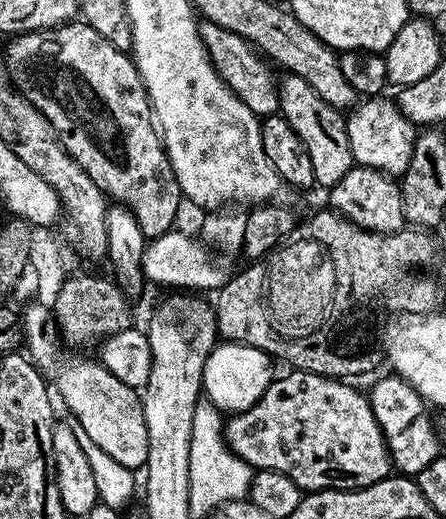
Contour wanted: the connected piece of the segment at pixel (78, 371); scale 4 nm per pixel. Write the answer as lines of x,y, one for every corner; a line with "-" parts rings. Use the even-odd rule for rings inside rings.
39,300
28,303
21,312
23,318
23,336
24,345
33,365
39,369
44,376
44,379
52,382
56,395
61,396
64,404
71,410
72,414
79,419
78,427
82,435
90,438
90,441
95,445
101,447
105,454
113,458
115,462
125,466
131,471
138,471
142,469
148,460
149,452
149,436
148,426
145,425
145,416
143,410
142,397
140,393
127,384
123,384
109,372
106,367
96,359
87,360
83,356
65,356
63,357
63,350
59,347
61,345
61,338
58,331
53,328
45,330
45,325
50,325
51,310
41,303

